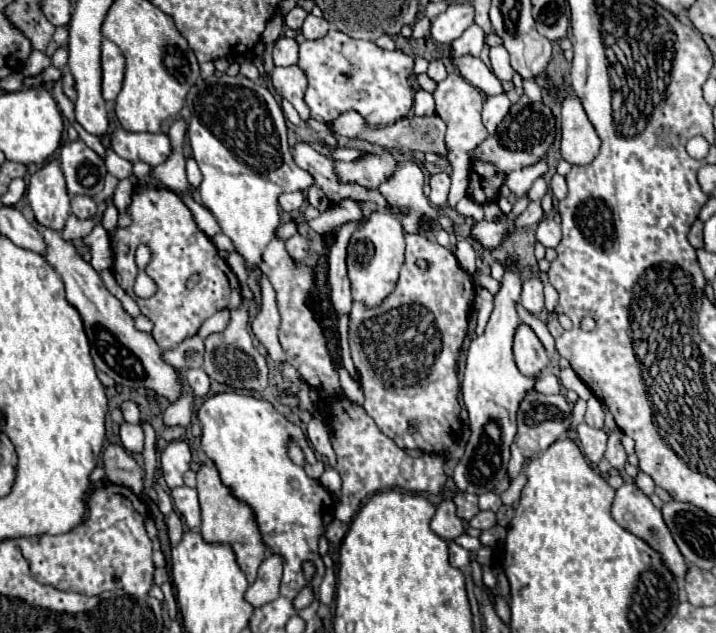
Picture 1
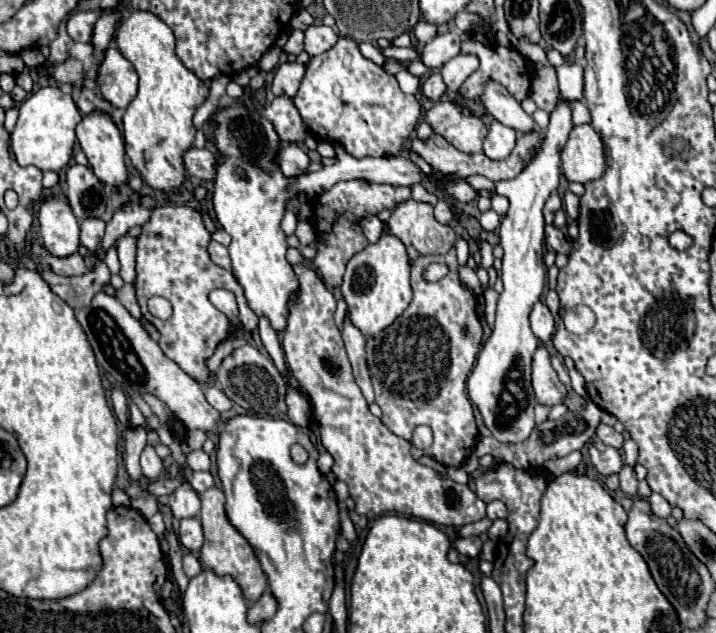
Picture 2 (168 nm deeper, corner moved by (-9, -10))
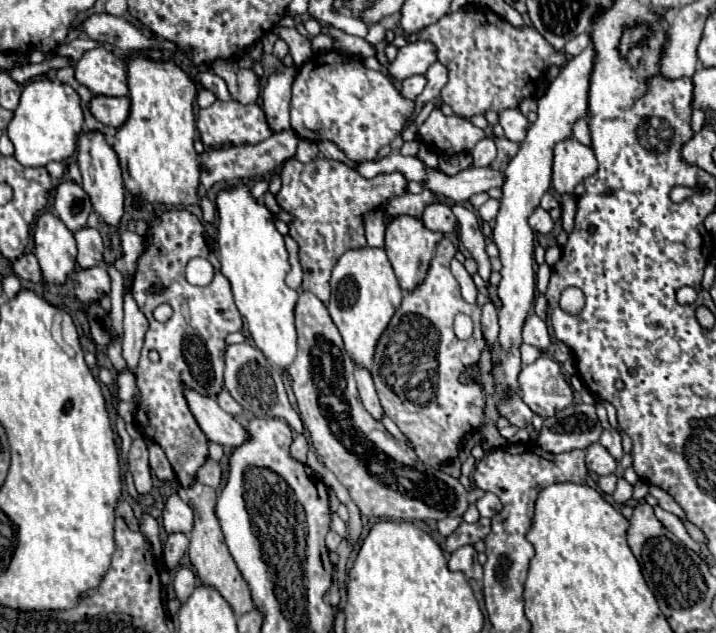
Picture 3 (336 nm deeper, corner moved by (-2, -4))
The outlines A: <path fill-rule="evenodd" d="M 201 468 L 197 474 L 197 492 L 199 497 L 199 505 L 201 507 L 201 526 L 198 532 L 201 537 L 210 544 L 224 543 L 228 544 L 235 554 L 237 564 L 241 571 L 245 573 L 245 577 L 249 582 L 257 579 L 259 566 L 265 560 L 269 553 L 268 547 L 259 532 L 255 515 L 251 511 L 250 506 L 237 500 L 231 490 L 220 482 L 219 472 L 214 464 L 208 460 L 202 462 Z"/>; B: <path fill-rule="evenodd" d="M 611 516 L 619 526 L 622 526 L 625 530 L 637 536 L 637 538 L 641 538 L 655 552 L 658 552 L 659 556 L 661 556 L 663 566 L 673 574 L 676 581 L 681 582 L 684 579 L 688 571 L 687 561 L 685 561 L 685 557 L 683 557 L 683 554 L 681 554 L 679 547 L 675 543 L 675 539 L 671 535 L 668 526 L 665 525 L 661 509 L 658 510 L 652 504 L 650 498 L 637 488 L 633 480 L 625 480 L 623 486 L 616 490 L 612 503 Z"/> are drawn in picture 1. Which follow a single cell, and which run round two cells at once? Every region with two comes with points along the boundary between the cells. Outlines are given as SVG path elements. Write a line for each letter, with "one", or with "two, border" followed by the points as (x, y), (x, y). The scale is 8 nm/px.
A: one
B: one

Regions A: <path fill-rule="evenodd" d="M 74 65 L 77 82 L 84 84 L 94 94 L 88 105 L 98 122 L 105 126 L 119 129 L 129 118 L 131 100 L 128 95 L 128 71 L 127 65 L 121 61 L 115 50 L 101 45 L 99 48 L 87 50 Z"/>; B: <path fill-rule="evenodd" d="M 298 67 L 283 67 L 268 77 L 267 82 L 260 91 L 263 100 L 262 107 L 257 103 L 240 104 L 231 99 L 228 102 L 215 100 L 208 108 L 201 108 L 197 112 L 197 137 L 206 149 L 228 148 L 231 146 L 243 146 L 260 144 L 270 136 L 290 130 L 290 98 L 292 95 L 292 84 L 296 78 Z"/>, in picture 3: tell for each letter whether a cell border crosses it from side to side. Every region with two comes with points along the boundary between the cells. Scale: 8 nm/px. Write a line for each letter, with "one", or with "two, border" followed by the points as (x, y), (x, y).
A: two, border (94, 95), (111, 96), (127, 95)
B: two, border (262, 107), (266, 124), (274, 132)

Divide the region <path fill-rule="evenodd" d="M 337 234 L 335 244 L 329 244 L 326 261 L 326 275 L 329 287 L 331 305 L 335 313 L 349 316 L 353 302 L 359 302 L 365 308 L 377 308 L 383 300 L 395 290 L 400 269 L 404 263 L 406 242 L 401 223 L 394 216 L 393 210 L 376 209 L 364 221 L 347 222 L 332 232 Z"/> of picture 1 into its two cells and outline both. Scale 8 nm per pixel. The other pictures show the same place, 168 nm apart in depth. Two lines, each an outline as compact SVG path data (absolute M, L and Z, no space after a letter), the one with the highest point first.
M376 209L360 222L351 234L346 257L353 302L359 302L367 309L377 308L395 290L404 263L405 236L393 210Z
M347 222L342 224L339 229L332 232L337 234L335 244L329 244L326 261L329 260L329 266L326 262L326 272L329 268L329 276L326 275L329 287L331 305L335 313L341 316L349 316L352 309L352 293L350 280L347 277L347 247L351 234L357 229L358 222Z

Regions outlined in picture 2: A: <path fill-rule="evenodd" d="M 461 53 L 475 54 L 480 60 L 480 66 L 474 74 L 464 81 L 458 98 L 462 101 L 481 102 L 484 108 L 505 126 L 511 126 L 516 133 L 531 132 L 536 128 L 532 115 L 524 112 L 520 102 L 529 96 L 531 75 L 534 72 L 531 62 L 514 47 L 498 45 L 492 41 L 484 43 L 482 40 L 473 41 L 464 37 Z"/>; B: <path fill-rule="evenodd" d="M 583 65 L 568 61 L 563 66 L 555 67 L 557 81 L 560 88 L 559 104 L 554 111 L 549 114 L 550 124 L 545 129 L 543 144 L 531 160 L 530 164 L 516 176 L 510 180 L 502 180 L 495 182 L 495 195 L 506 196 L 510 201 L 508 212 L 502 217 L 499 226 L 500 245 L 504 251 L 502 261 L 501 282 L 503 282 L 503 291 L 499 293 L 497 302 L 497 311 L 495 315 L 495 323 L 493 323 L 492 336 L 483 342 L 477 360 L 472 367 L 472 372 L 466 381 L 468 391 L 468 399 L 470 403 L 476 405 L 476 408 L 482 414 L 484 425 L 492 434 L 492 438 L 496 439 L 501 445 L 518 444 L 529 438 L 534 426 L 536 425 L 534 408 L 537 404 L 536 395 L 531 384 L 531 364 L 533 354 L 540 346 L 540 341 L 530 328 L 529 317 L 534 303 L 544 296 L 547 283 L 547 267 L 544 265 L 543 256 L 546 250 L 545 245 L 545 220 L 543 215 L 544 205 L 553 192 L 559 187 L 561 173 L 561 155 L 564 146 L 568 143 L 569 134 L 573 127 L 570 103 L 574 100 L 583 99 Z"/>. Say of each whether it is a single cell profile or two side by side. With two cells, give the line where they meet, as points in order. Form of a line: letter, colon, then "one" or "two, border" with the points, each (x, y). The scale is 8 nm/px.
A: two, border (479, 100), (483, 84), (490, 78), (498, 81), (519, 102)
B: one

